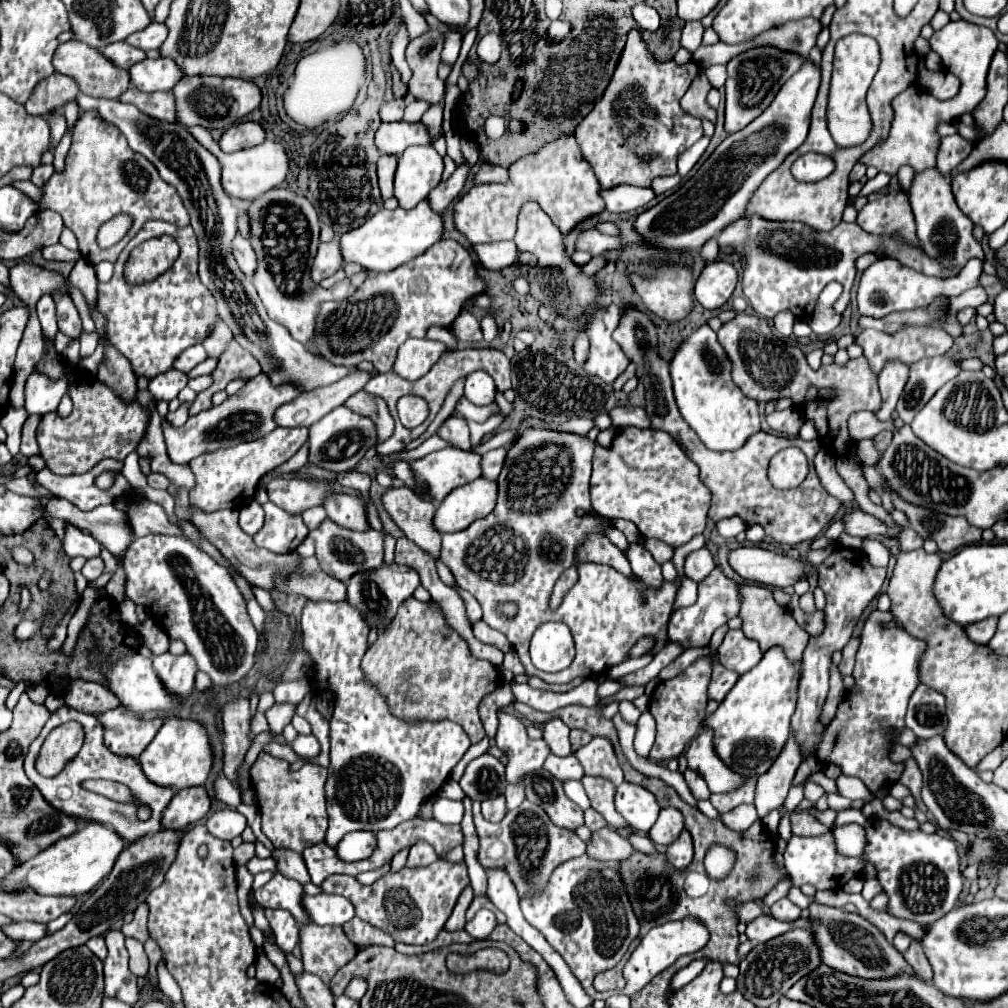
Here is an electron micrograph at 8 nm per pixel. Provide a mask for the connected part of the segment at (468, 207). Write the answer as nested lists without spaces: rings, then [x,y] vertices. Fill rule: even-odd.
[[[564,135],[542,147],[538,153],[518,159],[508,167],[508,173],[510,177],[506,183],[474,185],[454,203],[454,225],[470,243],[514,239],[518,213],[528,201],[536,201],[562,235],[568,235],[574,227],[578,227],[578,223],[606,209],[604,199],[600,197],[600,183],[592,167],[582,159],[574,137]]]

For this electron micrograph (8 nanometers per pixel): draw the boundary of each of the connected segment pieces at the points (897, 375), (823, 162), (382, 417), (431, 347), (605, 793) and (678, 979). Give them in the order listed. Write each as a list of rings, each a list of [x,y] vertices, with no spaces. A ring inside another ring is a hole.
[[[890,359],[884,363],[882,371],[878,373],[878,385],[880,385],[880,395],[884,399],[882,409],[876,413],[878,419],[890,421],[890,413],[896,407],[896,401],[906,385],[908,379],[908,367],[900,359]]]
[[[818,153],[802,155],[792,167],[792,175],[798,181],[822,181],[832,171],[834,171],[834,159],[828,155],[818,155]]]
[[[352,395],[344,405],[350,407],[352,411],[356,411],[358,415],[364,415],[376,423],[378,443],[384,443],[394,433],[394,419],[392,419],[384,399],[374,397],[374,395]]]
[[[408,339],[400,345],[392,371],[406,381],[418,381],[440,359],[442,351],[448,351],[444,343],[430,339]]]
[[[584,775],[582,777],[582,785],[588,793],[588,799],[592,803],[592,807],[604,815],[604,819],[614,825],[614,827],[628,827],[626,821],[622,819],[622,815],[618,815],[616,807],[614,807],[614,785],[602,777],[592,777],[592,775]]]
[[[698,959],[698,961],[692,961],[688,967],[684,967],[684,969],[680,969],[680,971],[676,971],[674,973],[674,977],[670,979],[670,985],[668,985],[668,991],[670,993],[674,993],[674,991],[678,991],[680,987],[684,987],[684,985],[688,985],[702,969],[704,969],[704,963],[706,963],[706,959]]]

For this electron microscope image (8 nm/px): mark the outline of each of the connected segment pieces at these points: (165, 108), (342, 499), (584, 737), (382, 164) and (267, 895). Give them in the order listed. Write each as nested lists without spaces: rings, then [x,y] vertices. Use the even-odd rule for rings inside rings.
[[[130,87],[122,97],[122,103],[134,103],[142,113],[154,119],[174,121],[174,95],[172,91],[158,91],[158,93],[144,93]]]
[[[330,495],[326,499],[326,513],[328,517],[350,531],[368,531],[368,517],[366,517],[366,505],[360,499],[348,497],[348,495]]]
[[[572,729],[570,731],[570,745],[572,745],[572,753],[576,753],[580,747],[588,745],[592,741],[592,735],[582,731],[582,729]]]
[[[382,155],[376,163],[376,171],[378,171],[378,185],[380,185],[380,195],[382,201],[392,197],[394,191],[394,163],[398,163],[398,159],[394,155]]]
[[[274,873],[274,877],[262,889],[256,891],[256,901],[262,903],[264,907],[286,909],[294,915],[294,919],[300,925],[304,925],[310,919],[306,919],[306,913],[302,913],[302,907],[298,903],[298,895],[304,895],[302,885],[298,881]]]

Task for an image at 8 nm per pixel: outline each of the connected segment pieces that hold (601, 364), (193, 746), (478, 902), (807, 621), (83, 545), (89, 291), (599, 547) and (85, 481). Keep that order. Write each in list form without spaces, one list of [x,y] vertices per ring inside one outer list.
[[[616,303],[606,309],[598,307],[586,329],[590,339],[590,355],[584,367],[586,371],[590,371],[590,375],[600,377],[608,385],[612,385],[616,377],[630,365],[628,355],[612,339],[612,331],[617,328],[620,317],[620,308]]]
[[[178,717],[166,719],[164,725],[160,727],[158,735],[152,739],[152,743],[140,755],[140,767],[142,767],[144,775],[160,787],[172,787],[172,789],[180,791],[186,787],[204,785],[208,779],[208,773],[210,773],[210,767],[212,767],[206,729],[192,719],[178,719]]]
[[[476,895],[474,897],[474,901],[470,903],[470,907],[468,907],[468,911],[466,911],[466,919],[472,919],[474,915],[476,915],[476,911],[480,911],[480,909],[490,909],[490,911],[494,911],[494,903],[486,897],[486,895]]]
[[[794,593],[792,595],[792,603],[790,603],[790,613],[792,613],[792,617],[796,619],[796,623],[802,627],[802,629],[806,629],[810,635],[818,635],[822,629],[824,629],[824,613],[804,613],[802,609],[800,609],[800,605],[798,605],[798,595]]]
[[[74,525],[66,527],[66,539],[62,545],[64,545],[64,551],[68,557],[78,557],[78,555],[82,555],[86,559],[100,557],[100,543],[92,535],[80,531]]]
[[[80,259],[70,273],[70,285],[78,287],[84,293],[84,297],[88,299],[88,303],[92,305],[96,301],[96,285],[98,285],[94,265],[86,263],[86,259]]]
[[[590,535],[590,539],[586,539],[586,543],[578,549],[578,561],[604,563],[630,579],[634,577],[626,555],[610,539],[598,539],[598,535]]]
[[[102,459],[100,463],[96,463],[90,471],[80,473],[80,475],[54,475],[50,469],[42,469],[38,471],[38,481],[42,487],[46,487],[52,495],[56,497],[64,497],[70,503],[74,503],[80,511],[92,511],[98,505],[104,503],[114,503],[118,497],[134,491],[134,487],[126,481],[124,475],[120,475],[114,483],[114,487],[110,491],[100,491],[94,485],[94,479],[104,471],[104,469],[114,469],[120,471],[124,467],[122,461],[116,459]]]

